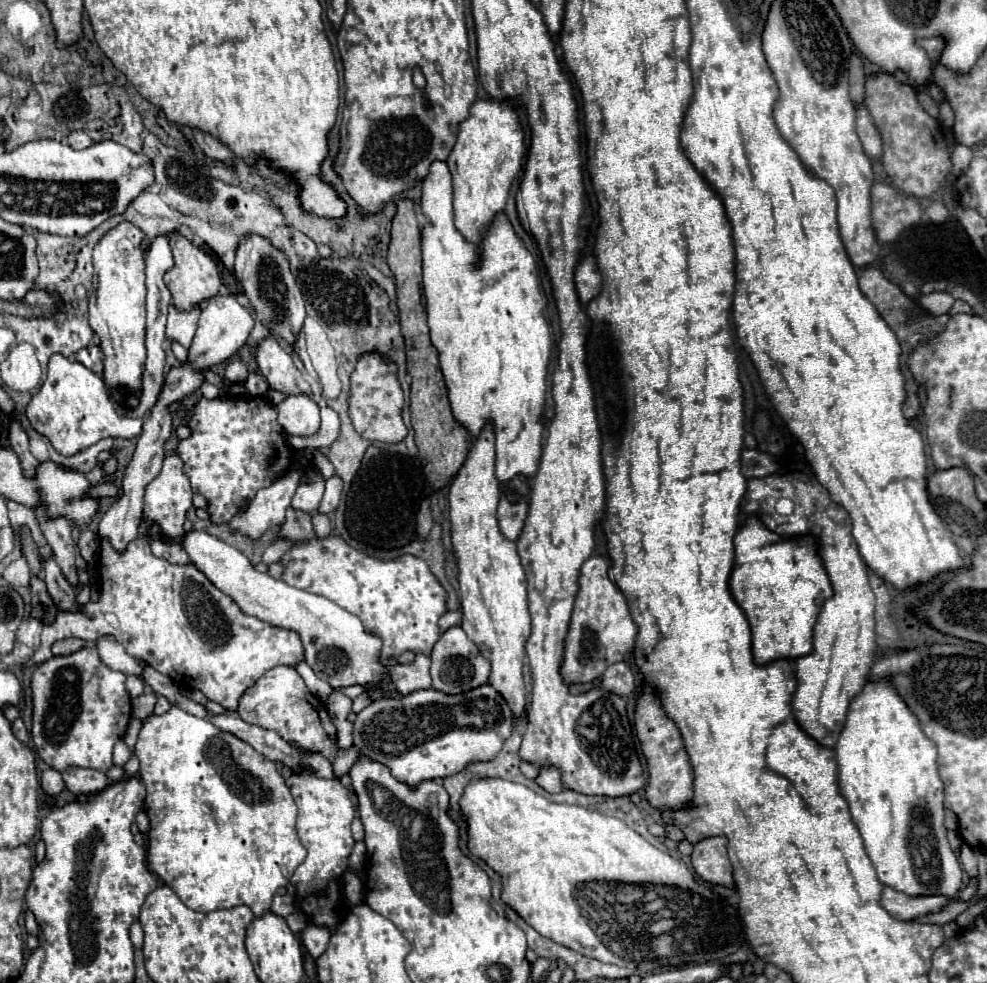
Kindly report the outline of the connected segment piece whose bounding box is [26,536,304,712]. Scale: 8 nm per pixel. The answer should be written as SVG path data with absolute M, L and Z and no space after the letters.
M142 536L132 540L122 554L102 542L96 572L100 576L98 602L82 606L76 614L58 612L54 622L44 625L40 648L26 666L50 659L52 645L58 640L80 638L96 642L100 636L114 636L132 658L144 660L178 683L184 679L185 687L192 686L224 710L236 712L244 692L270 668L296 666L304 660L296 632L274 628L242 614L238 604L198 572L194 564L174 566L156 558L150 552L150 542Z

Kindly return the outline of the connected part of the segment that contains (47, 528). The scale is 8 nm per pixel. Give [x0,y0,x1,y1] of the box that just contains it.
[34,508,78,586]

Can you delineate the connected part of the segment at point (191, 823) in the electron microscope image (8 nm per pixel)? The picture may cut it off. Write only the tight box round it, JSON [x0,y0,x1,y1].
[134,706,306,916]

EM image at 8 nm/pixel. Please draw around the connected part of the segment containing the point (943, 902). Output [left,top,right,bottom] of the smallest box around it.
[880,888,950,920]

